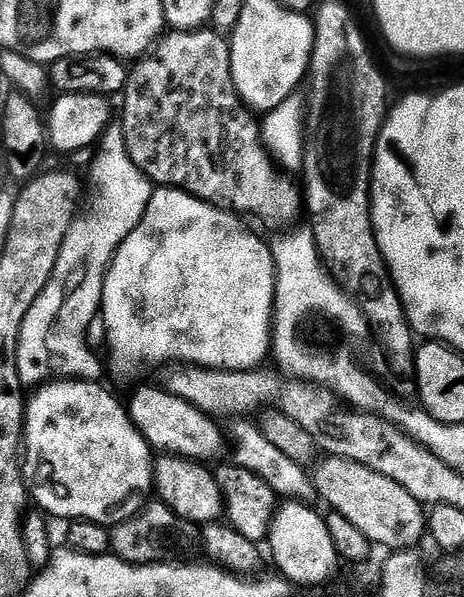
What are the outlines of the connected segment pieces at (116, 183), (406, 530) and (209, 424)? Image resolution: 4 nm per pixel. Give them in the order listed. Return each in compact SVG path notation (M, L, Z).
M119 123L109 124L108 131L100 137L95 152L96 157L92 160L92 182L96 186L93 212L82 220L76 218L72 221L70 230L62 242L58 262L50 274L50 282L46 282L42 294L38 294L22 322L16 361L20 380L25 386L43 386L49 382L69 378L85 382L96 382L101 379L100 360L88 349L88 327L101 311L104 302L104 277L108 274L112 257L115 256L120 243L140 224L140 219L144 217L144 211L152 197L154 185L142 174L142 170L138 170L138 166L134 166L124 145L124 129Z
M327 457L325 461L314 474L319 497L328 501L333 511L349 518L362 534L370 538L373 545L382 545L392 552L409 551L415 549L422 538L425 539L427 515L424 506L398 482L353 460Z
M163 387L160 388L140 388L133 394L130 415L136 429L153 449L161 453L183 456L185 460L197 462L209 462L208 460L214 459L224 448L224 436L216 425L219 423L202 410L190 406L190 402L173 396Z

